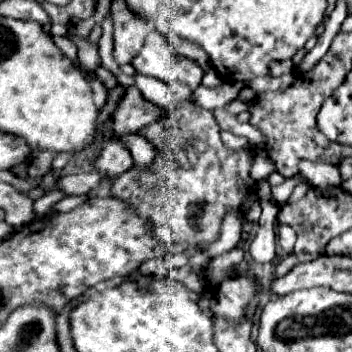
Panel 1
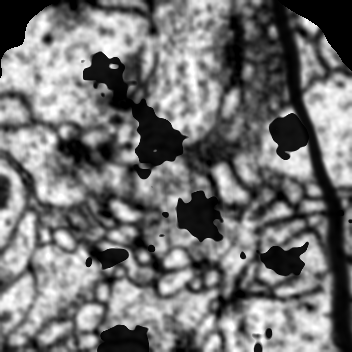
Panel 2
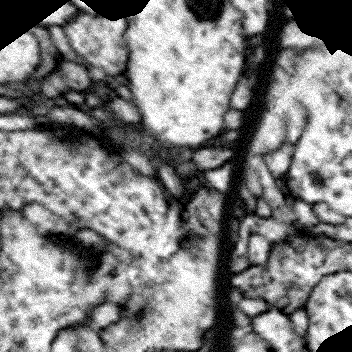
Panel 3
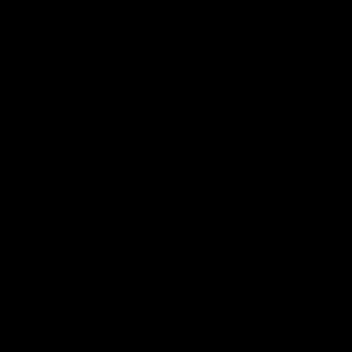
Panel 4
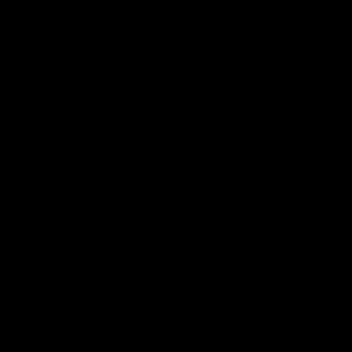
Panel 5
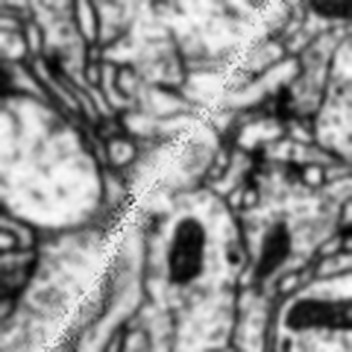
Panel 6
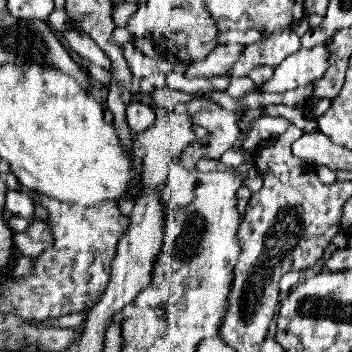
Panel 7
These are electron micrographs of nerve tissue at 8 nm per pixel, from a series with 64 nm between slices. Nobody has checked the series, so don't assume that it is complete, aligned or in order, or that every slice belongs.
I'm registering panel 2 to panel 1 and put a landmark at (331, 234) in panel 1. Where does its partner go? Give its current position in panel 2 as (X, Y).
(41, 281)

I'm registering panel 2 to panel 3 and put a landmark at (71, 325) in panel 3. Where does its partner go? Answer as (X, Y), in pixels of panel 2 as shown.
(46, 99)

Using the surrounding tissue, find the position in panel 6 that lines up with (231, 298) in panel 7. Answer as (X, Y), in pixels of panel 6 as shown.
(231, 308)

